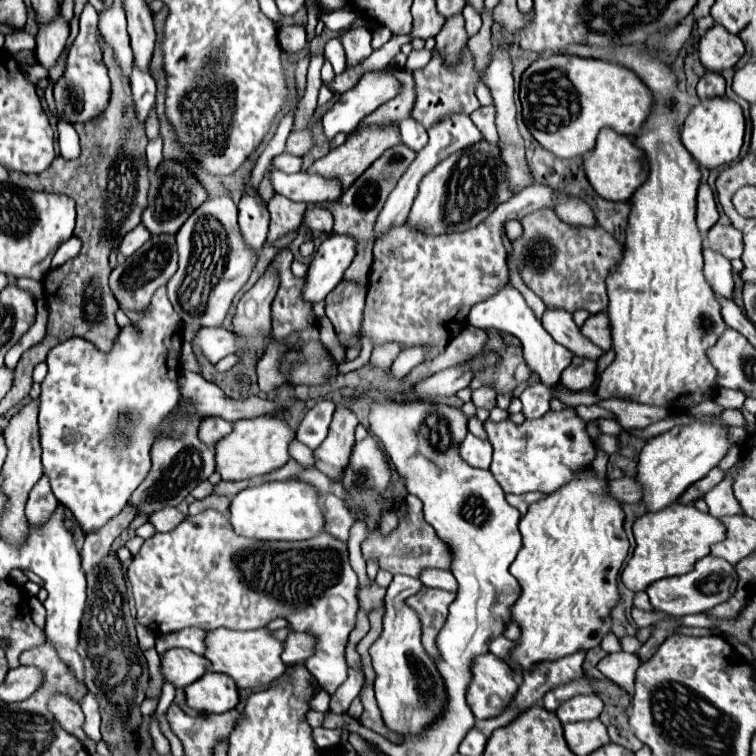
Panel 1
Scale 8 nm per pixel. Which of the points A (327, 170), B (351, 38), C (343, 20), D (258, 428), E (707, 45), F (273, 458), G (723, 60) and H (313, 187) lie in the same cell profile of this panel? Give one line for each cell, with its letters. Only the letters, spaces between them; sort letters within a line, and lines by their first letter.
A
B
C
D F
E G
H

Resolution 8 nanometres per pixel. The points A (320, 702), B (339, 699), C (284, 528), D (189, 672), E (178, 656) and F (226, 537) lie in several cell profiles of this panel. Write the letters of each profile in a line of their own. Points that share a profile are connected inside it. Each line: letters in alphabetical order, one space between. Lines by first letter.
A
B
C
D E
F

